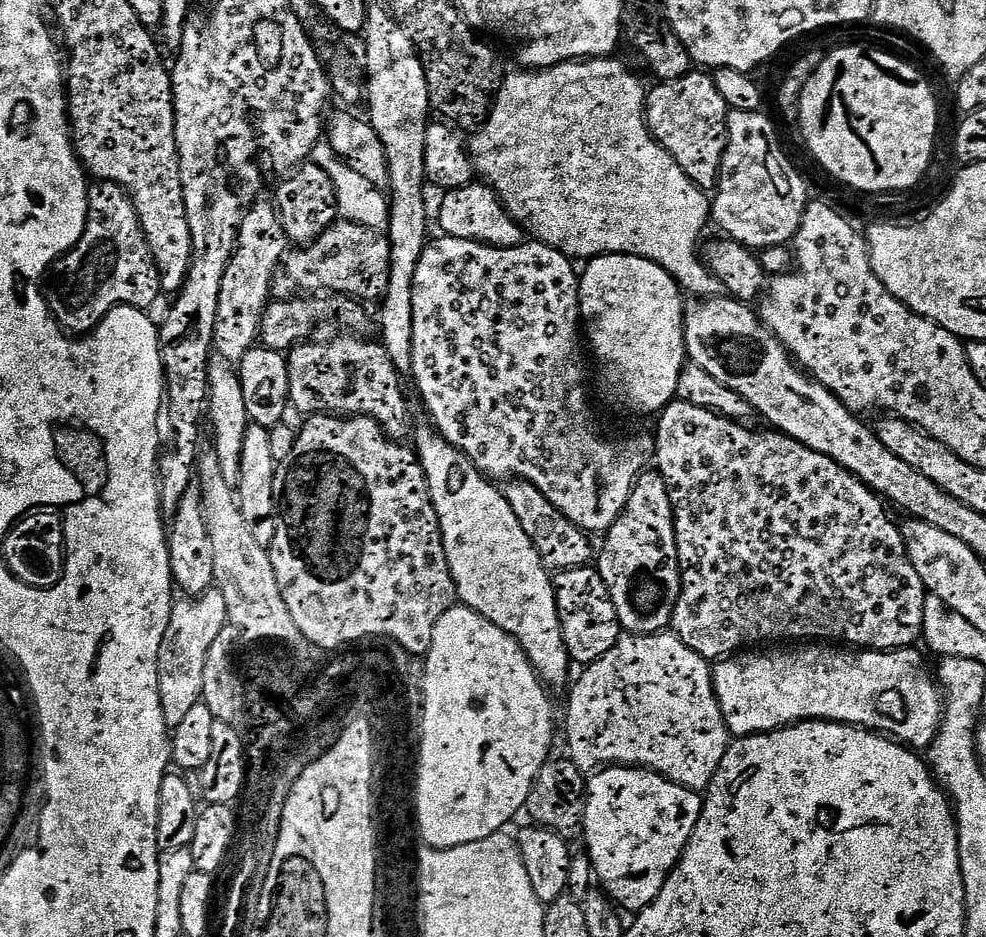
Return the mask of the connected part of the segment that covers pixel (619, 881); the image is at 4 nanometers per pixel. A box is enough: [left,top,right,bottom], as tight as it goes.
[583,766,705,914]

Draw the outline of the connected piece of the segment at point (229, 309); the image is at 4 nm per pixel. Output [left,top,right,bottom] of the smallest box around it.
[214,203,290,362]

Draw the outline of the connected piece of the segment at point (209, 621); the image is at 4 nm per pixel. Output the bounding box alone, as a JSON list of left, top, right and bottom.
[160,590,229,730]

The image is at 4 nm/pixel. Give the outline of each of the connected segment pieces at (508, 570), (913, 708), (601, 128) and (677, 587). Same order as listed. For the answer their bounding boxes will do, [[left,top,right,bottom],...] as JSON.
[[414,428,574,689],[712,646,946,750],[470,58,726,298],[598,471,682,636]]

